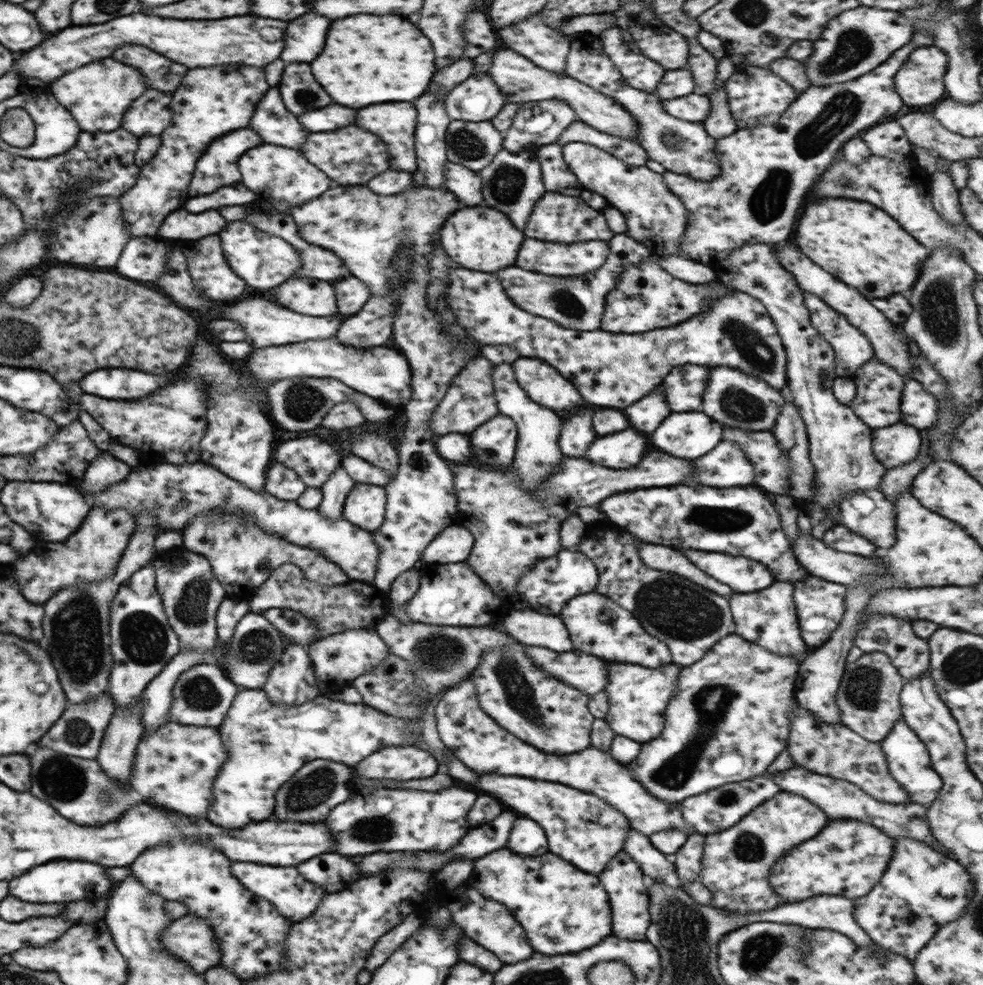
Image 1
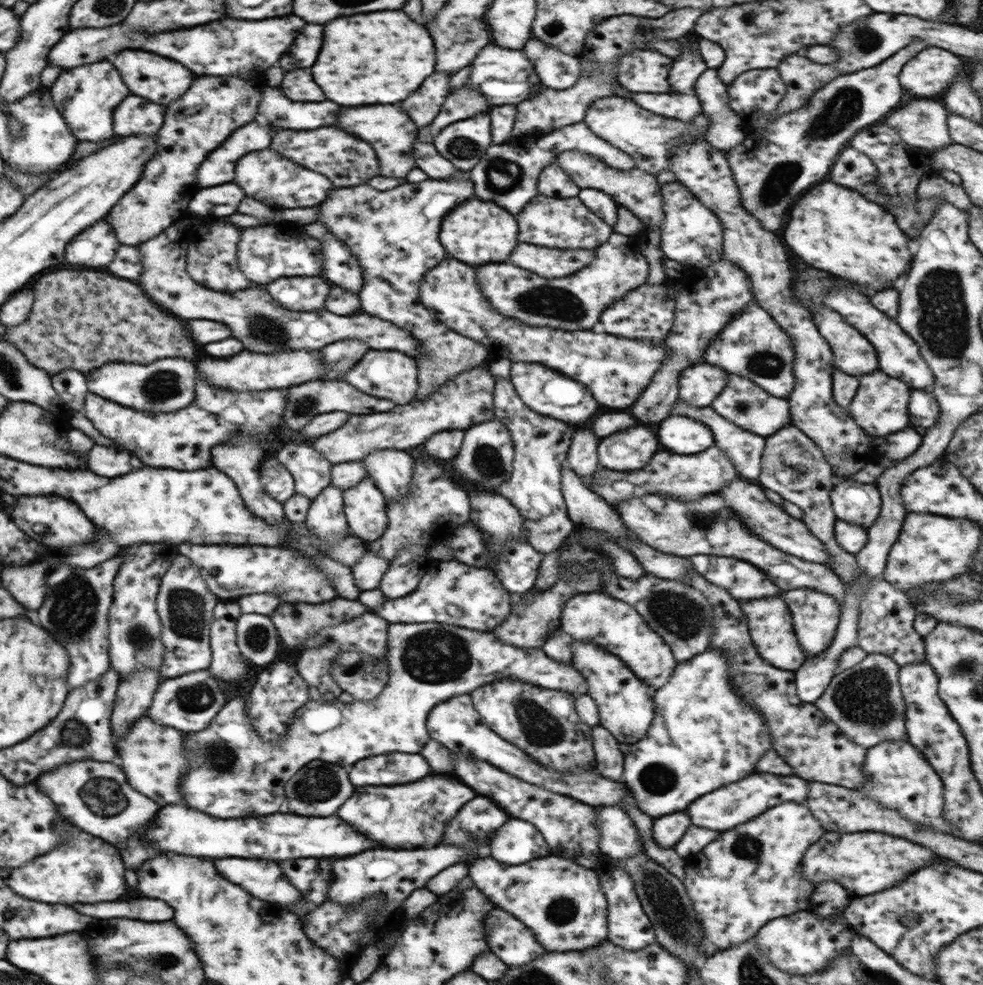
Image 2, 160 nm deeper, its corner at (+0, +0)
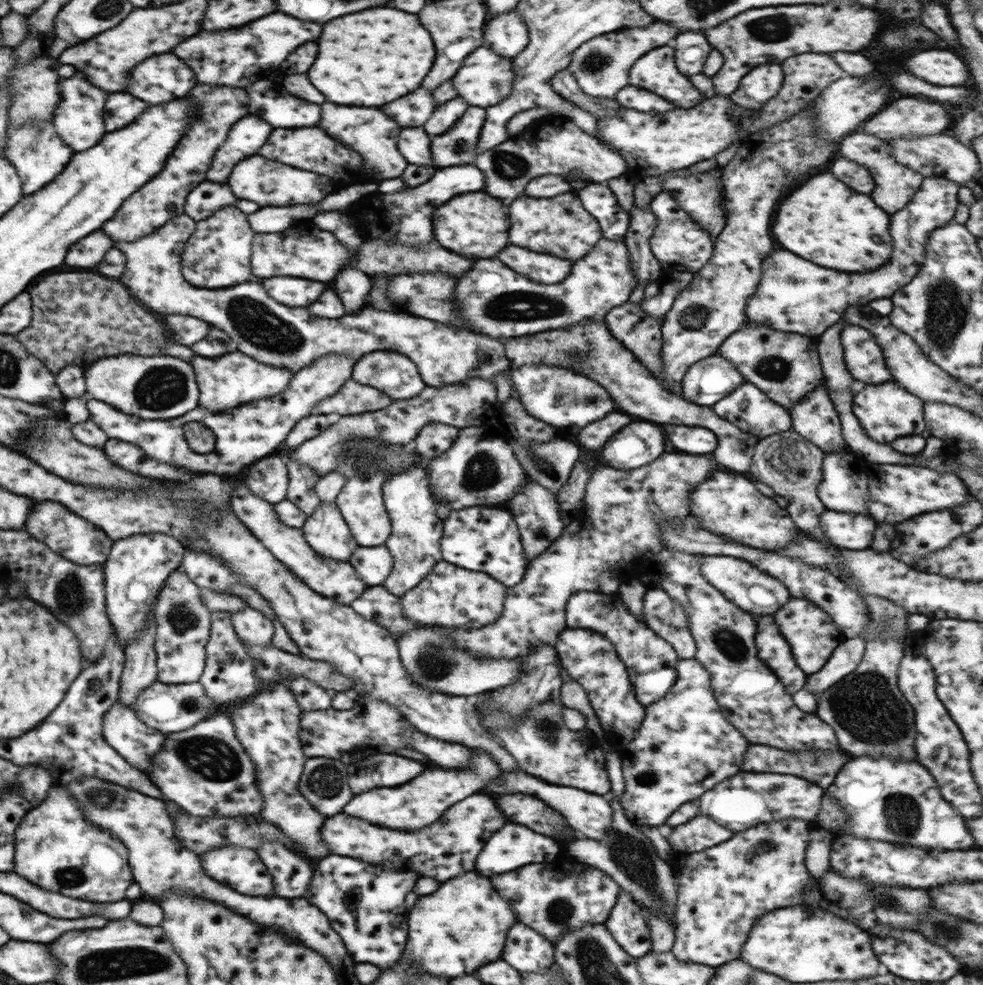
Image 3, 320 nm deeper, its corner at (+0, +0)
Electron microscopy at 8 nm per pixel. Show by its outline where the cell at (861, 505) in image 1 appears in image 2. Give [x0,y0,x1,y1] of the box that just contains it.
[829,476,882,530]

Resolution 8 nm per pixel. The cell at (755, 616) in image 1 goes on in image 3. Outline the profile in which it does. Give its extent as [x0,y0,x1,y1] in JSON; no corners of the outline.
[755,614,807,694]

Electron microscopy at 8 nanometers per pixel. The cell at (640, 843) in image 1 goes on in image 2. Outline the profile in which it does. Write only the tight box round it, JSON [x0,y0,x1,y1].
[595,806,645,859]

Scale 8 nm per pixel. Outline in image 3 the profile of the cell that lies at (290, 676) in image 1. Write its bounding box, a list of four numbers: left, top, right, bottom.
[231,680,330,860]

